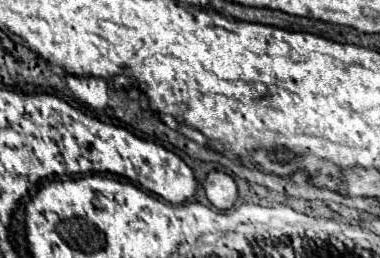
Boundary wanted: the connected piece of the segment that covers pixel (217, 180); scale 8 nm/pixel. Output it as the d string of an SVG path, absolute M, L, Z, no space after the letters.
M214 170L206 176L204 190L206 190L206 196L212 202L212 206L218 210L232 208L238 198L238 188L236 188L234 178L230 174L218 172L218 170Z

